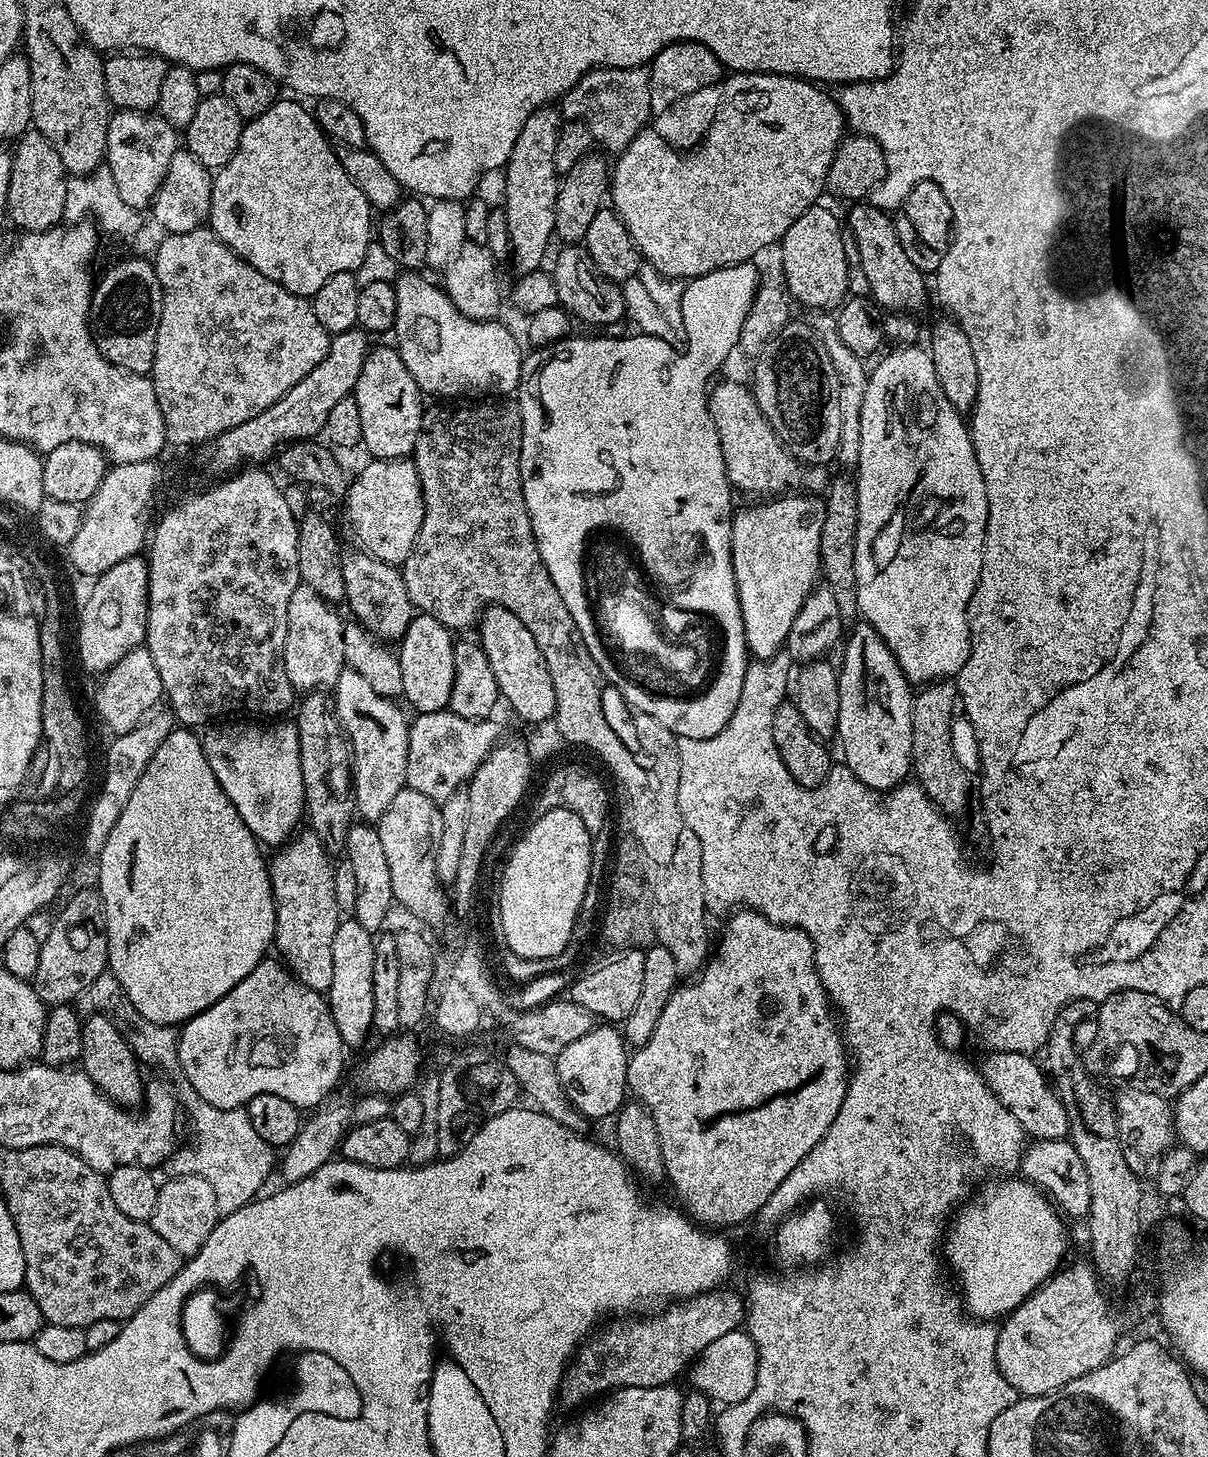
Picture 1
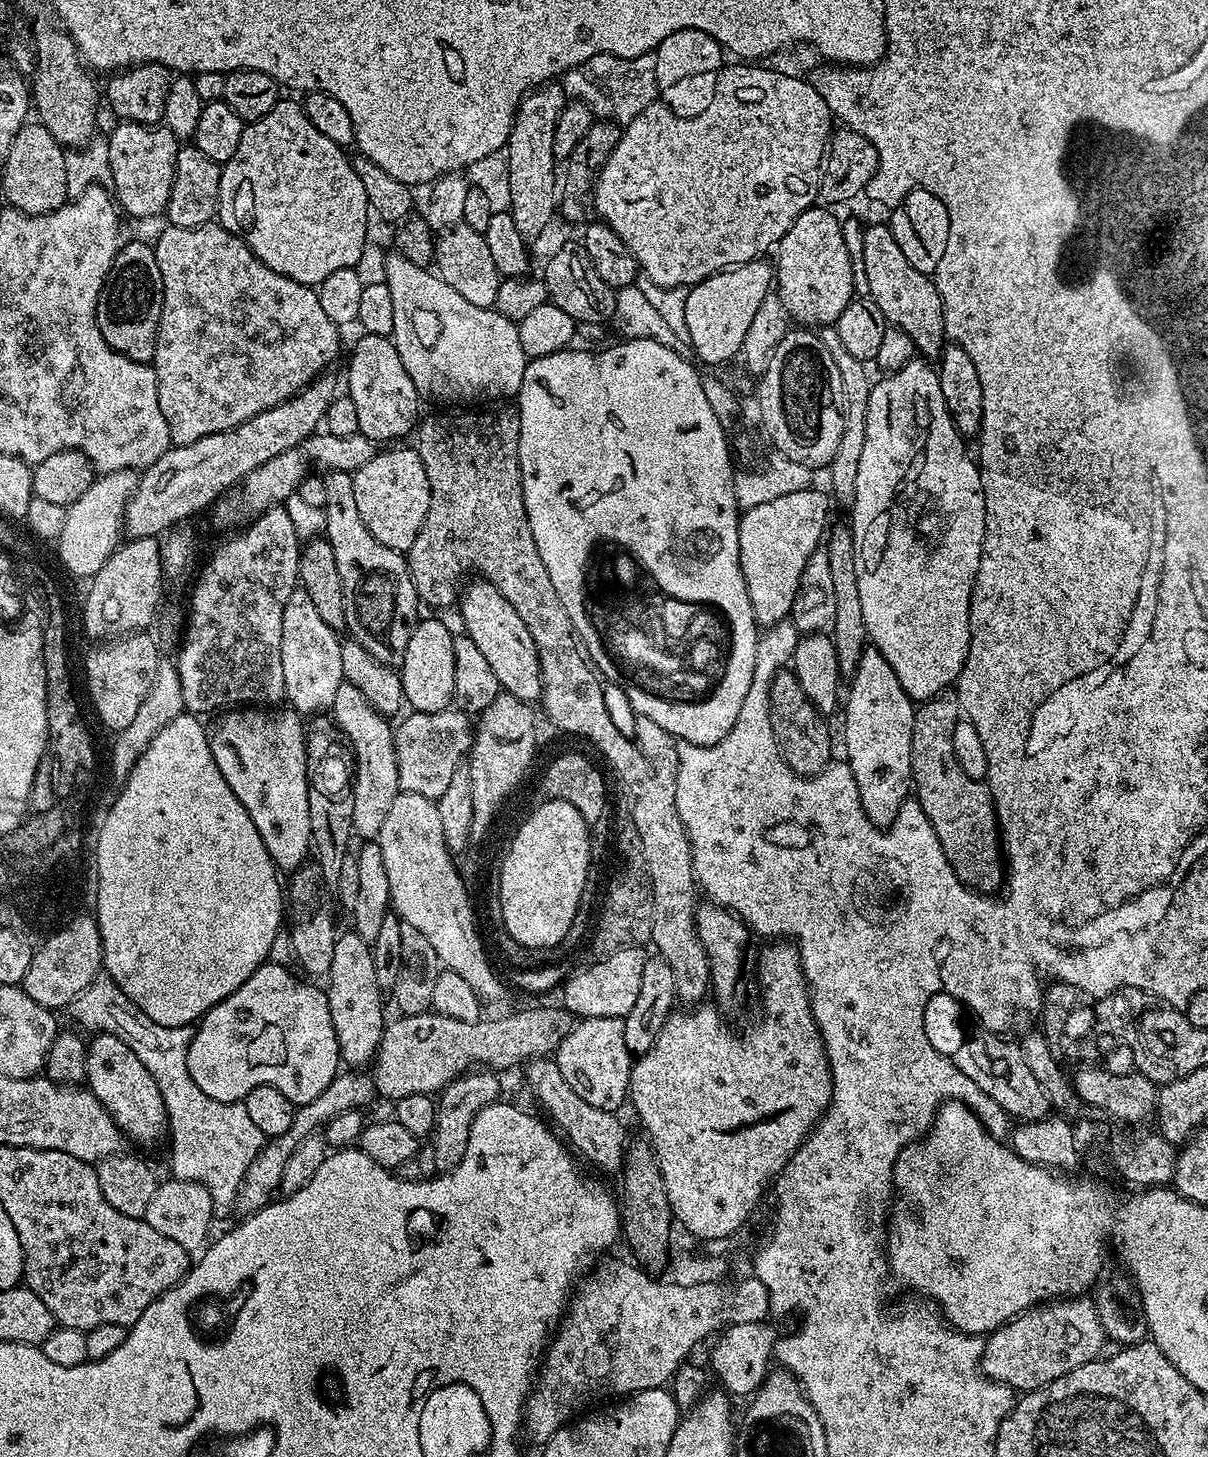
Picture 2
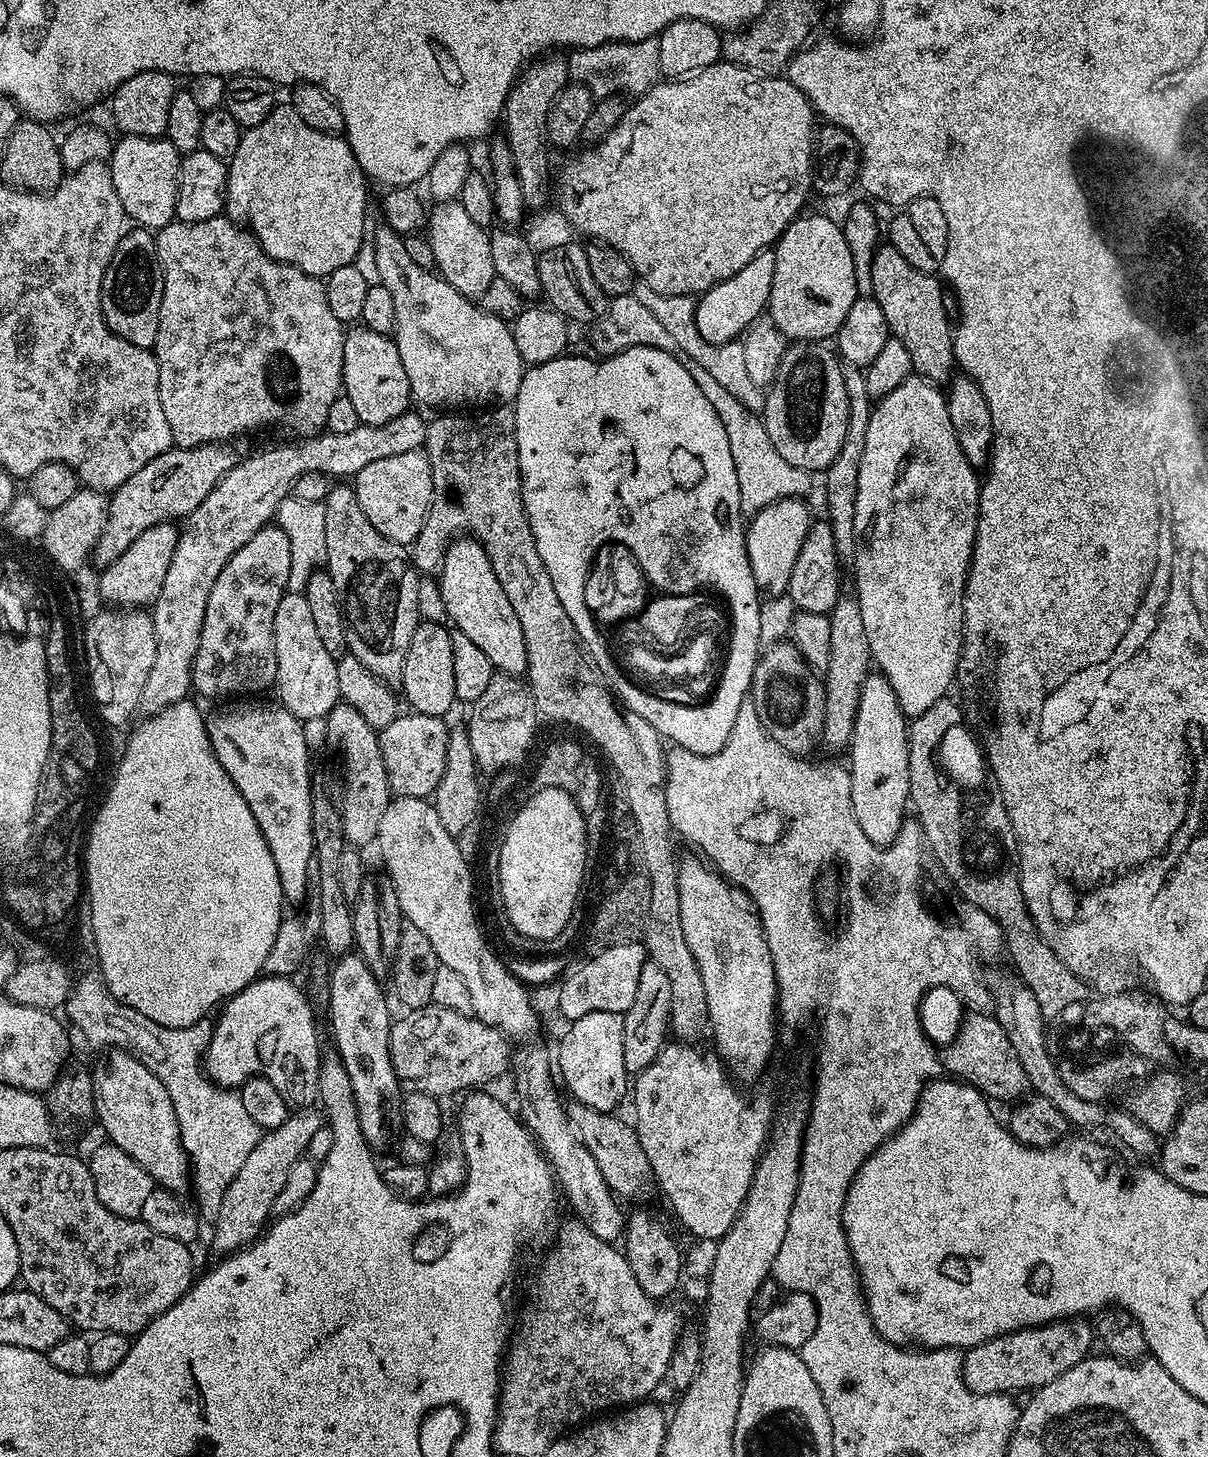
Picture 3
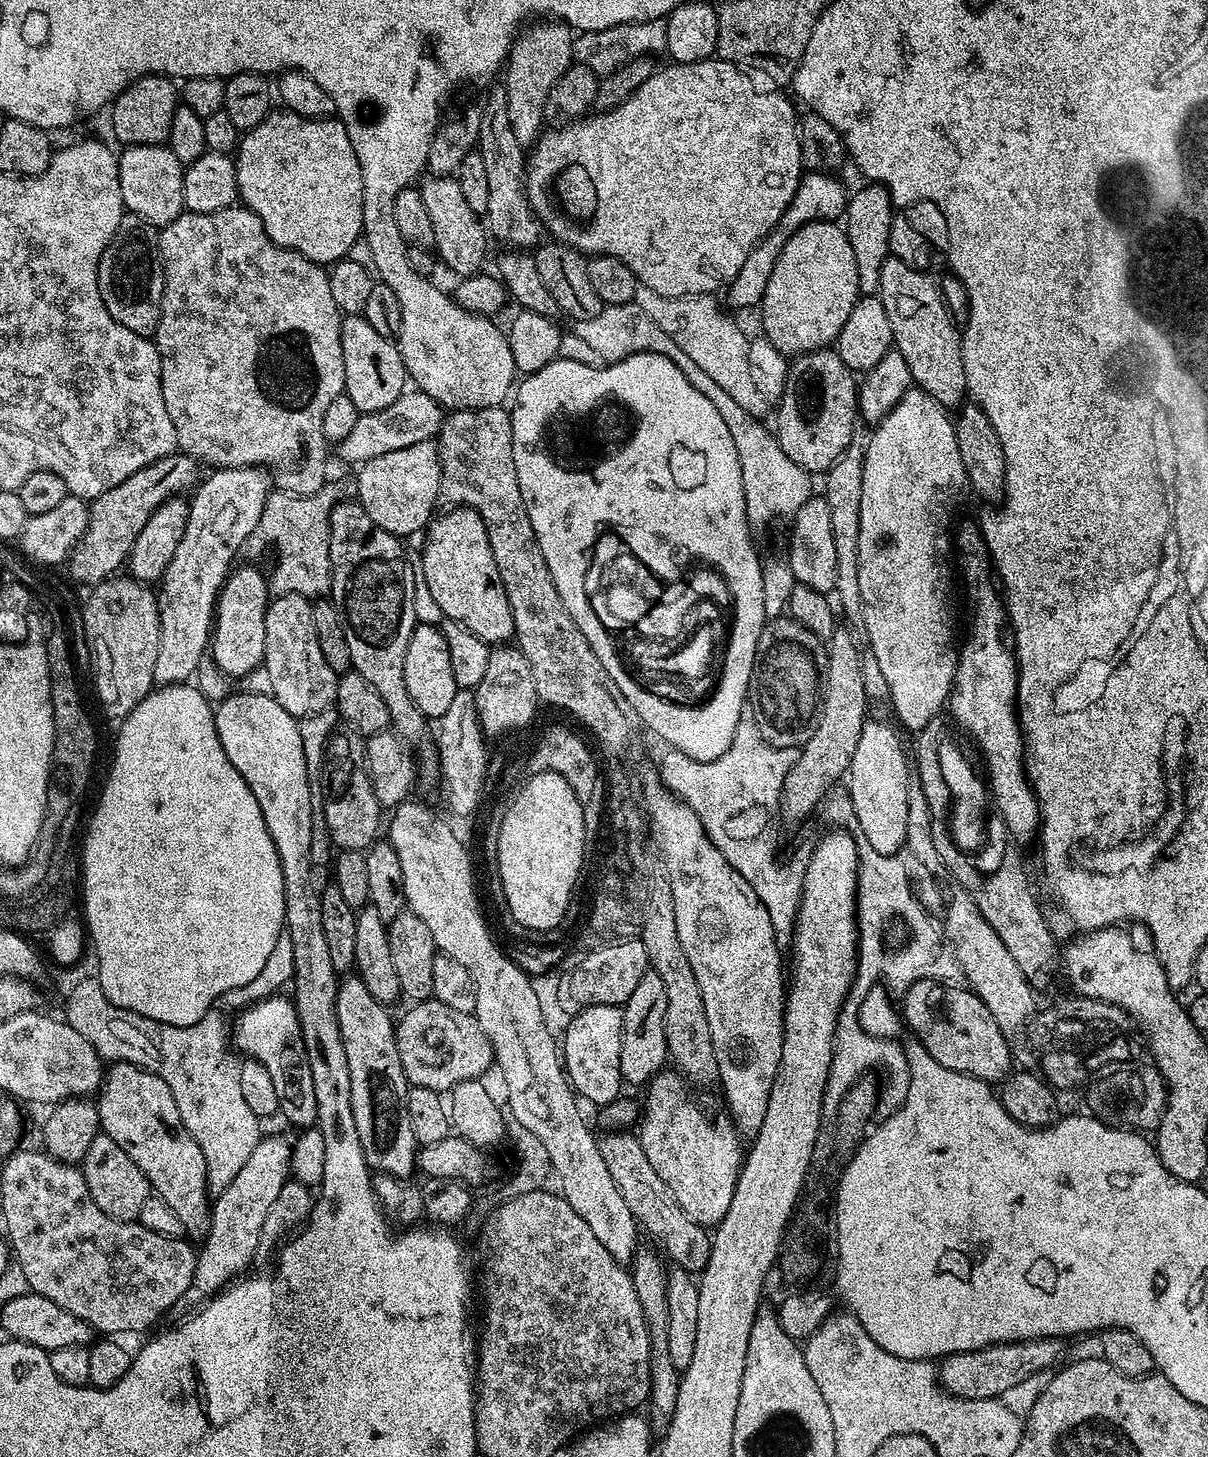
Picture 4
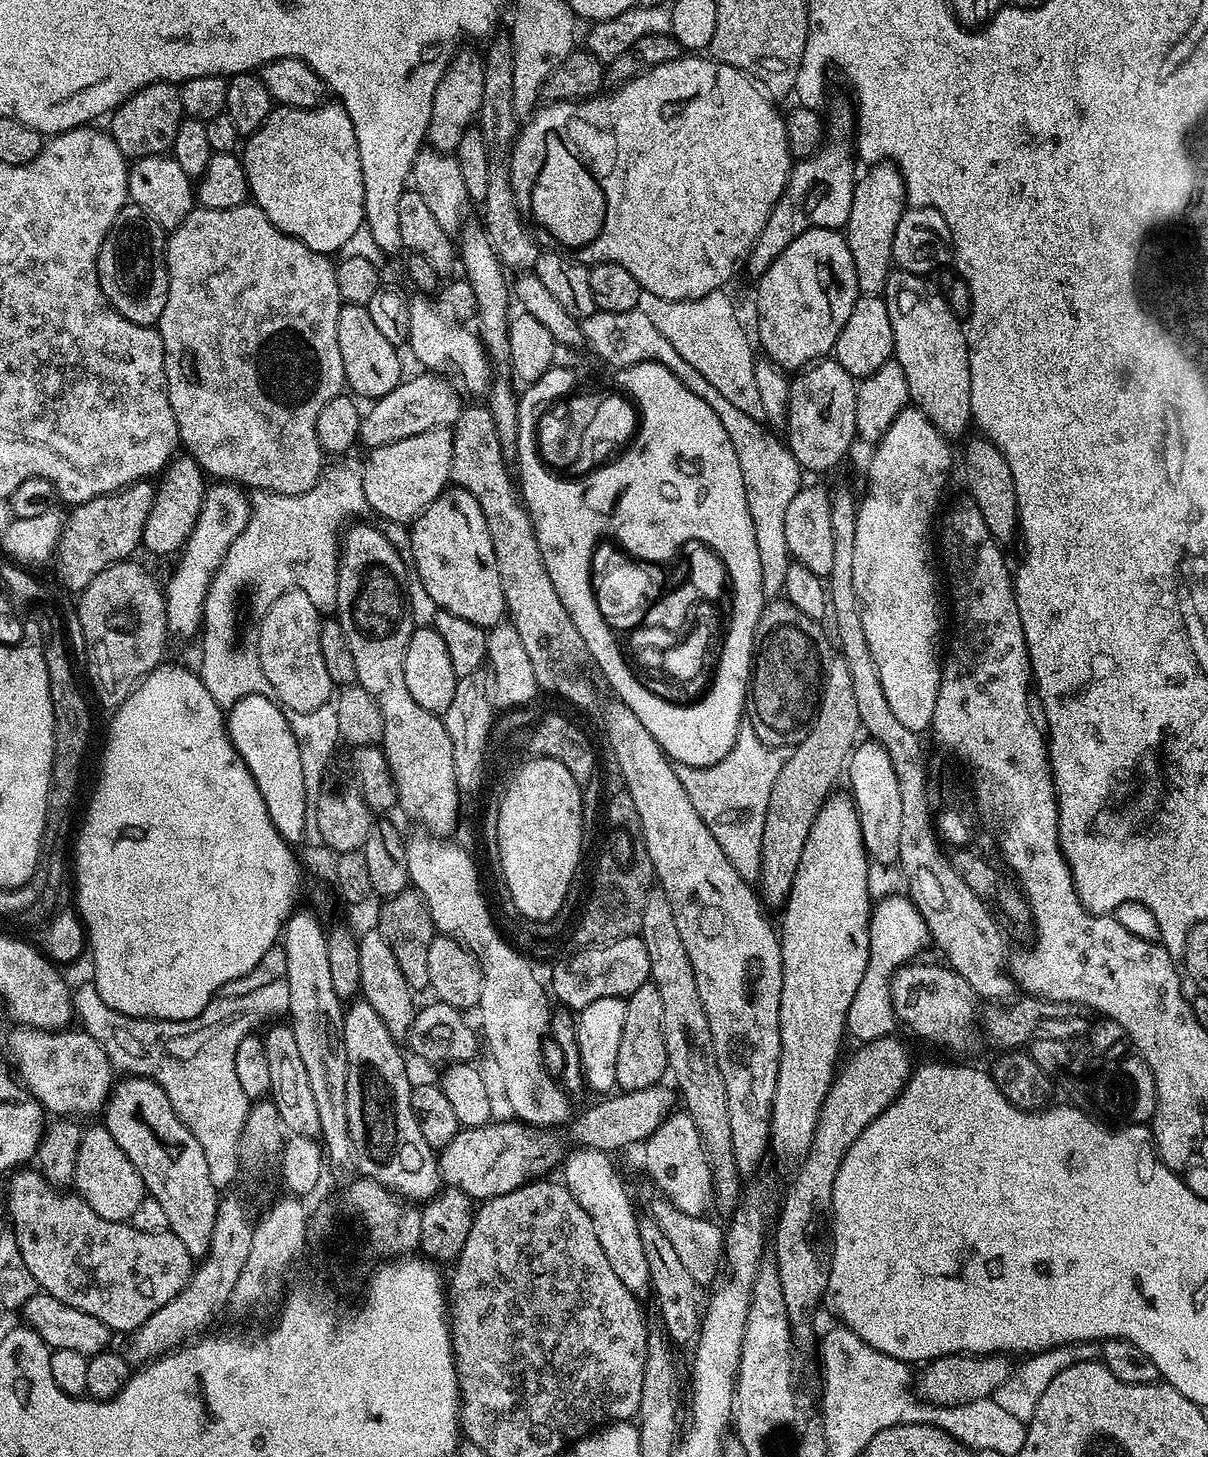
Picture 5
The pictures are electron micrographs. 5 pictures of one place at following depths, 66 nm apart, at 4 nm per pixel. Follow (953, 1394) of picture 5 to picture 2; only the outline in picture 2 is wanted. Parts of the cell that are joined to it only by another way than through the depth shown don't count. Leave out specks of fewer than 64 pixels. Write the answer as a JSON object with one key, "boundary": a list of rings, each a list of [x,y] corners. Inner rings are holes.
{"boundary":[[[1061,1298],[1037,1304],[991,1333],[984,1341],[980,1370],[1017,1393],[1033,1392],[1097,1359],[1105,1351],[1104,1344],[1106,1337],[1095,1303],[1088,1298]]]}

